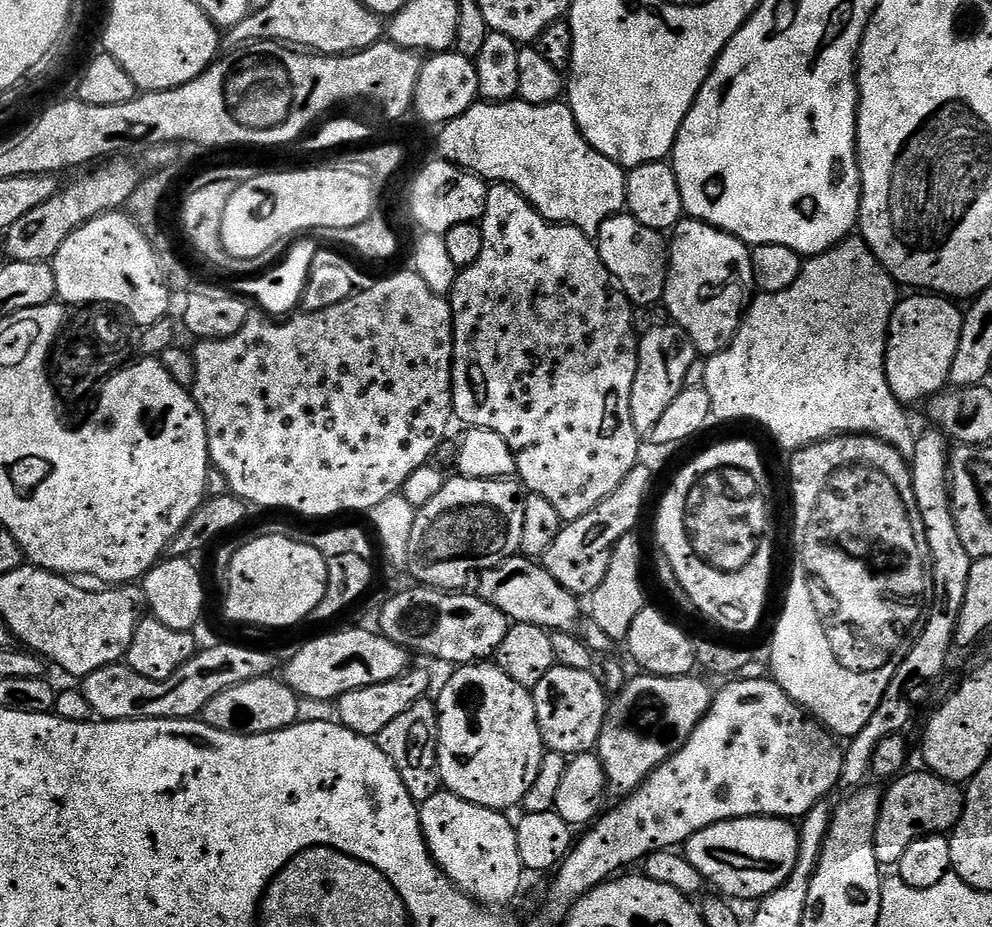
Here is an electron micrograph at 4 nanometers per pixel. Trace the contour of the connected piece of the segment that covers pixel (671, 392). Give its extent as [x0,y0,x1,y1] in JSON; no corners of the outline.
[630,326,694,434]

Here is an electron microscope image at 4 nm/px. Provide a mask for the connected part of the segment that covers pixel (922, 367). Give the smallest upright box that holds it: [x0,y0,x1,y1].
[884,294,964,406]

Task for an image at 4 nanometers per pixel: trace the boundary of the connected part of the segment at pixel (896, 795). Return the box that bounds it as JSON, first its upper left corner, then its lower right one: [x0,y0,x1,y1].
[874,770,962,866]

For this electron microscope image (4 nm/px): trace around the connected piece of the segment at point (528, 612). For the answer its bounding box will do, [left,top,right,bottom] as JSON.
[478,554,582,630]

